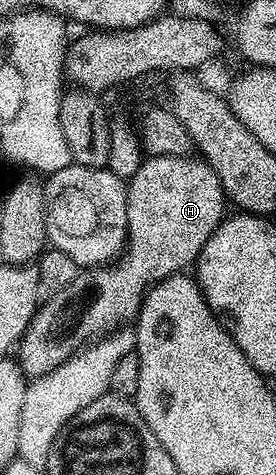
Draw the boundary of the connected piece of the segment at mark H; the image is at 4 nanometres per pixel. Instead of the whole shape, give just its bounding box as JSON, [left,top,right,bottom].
[17,155,225,378]

